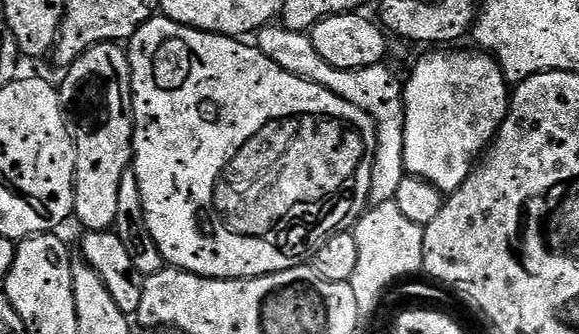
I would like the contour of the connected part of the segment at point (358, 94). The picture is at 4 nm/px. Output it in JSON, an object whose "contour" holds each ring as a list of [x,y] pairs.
{"contour":[[[284,25],[262,27],[260,31],[256,32],[255,45],[267,57],[271,57],[271,61],[275,61],[275,65],[287,69],[287,73],[291,73],[300,79],[311,81],[315,85],[319,85],[323,89],[343,97],[343,101],[355,105],[363,113],[367,113],[371,117],[371,121],[377,128],[377,156],[375,157],[375,165],[371,176],[373,180],[371,195],[372,198],[386,199],[386,201],[392,200],[393,195],[399,189],[399,181],[405,178],[407,172],[403,161],[403,145],[405,144],[405,96],[403,94],[403,83],[400,78],[397,80],[396,73],[389,68],[389,65],[360,67],[354,71],[351,69],[335,69],[335,65],[327,65],[327,61],[323,61],[323,57],[319,57],[319,53],[315,53],[313,40],[306,32],[288,31]]]}

